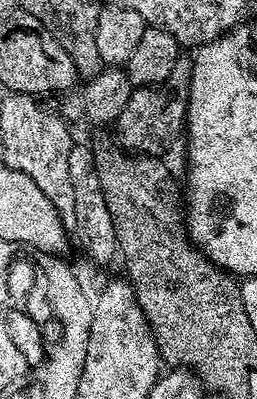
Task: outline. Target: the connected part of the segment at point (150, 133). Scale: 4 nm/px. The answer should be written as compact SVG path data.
M178 62L177 68L171 73L168 81L156 89L137 89L130 94L123 113L115 120L117 127L116 142L124 150L139 155L164 156L164 151L173 147L177 138L182 138L187 127L189 110L189 77L191 67L188 62Z

